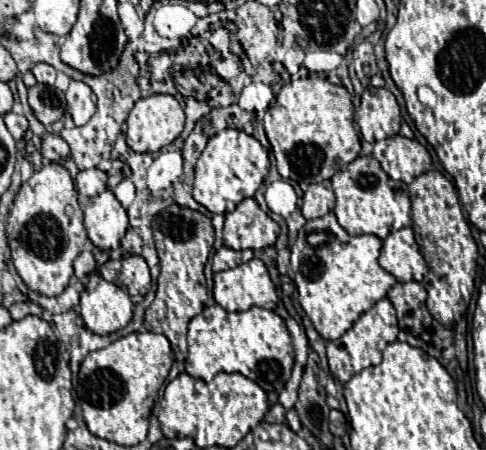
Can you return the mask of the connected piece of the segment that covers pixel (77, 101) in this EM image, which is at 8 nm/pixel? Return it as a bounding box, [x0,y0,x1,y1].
[67,81,95,127]

